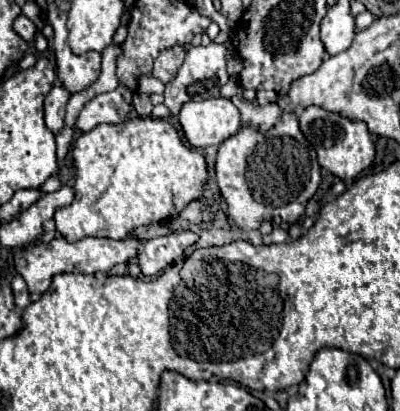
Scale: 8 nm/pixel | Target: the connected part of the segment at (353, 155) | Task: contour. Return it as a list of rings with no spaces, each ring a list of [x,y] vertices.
[[[307,107],[299,115],[299,123],[301,123],[303,135],[307,137],[307,141],[311,141],[311,145],[317,151],[319,165],[329,173],[333,173],[335,177],[349,181],[349,179],[355,179],[363,169],[371,165],[375,157],[375,145],[363,121],[349,121],[339,113],[329,113],[321,107]]]

